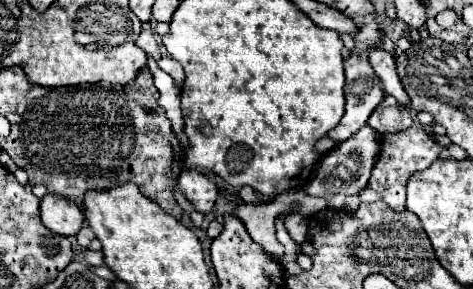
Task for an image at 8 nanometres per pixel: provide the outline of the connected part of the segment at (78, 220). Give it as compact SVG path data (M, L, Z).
M48 193L40 201L40 217L50 231L66 237L76 235L84 227L84 213L78 209L78 205L54 193Z

